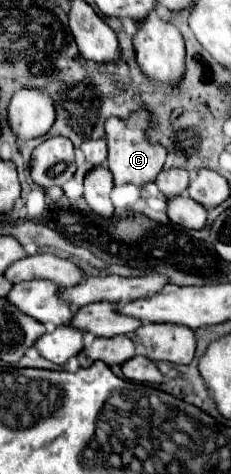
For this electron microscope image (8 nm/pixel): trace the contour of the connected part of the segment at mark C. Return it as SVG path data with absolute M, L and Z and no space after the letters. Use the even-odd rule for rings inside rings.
M137 111L129 119L109 117L105 121L105 133L107 133L107 145L109 145L107 167L111 169L111 173L115 177L115 185L133 183L137 187L143 187L145 183L155 181L155 177L163 169L167 149L163 149L163 145L159 145L159 143L149 141L149 137L147 137L149 129L153 129L149 111Z

